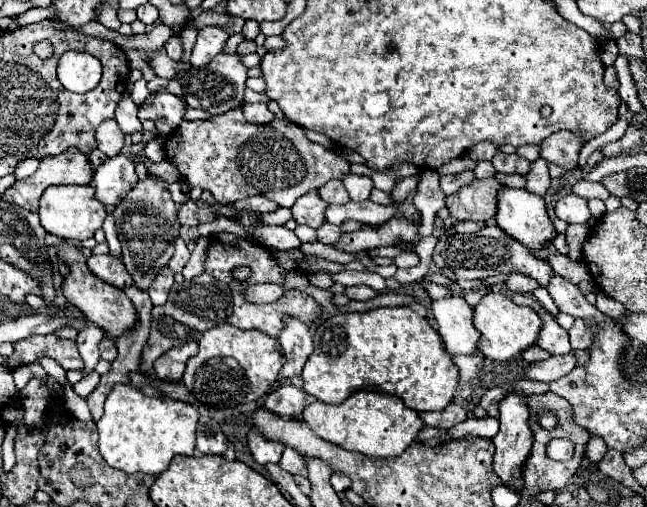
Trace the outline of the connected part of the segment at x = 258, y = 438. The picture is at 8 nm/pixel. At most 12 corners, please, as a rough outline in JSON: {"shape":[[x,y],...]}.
{"shape":[[259,431],[247,435],[257,463],[279,463],[283,443],[267,441]]}

